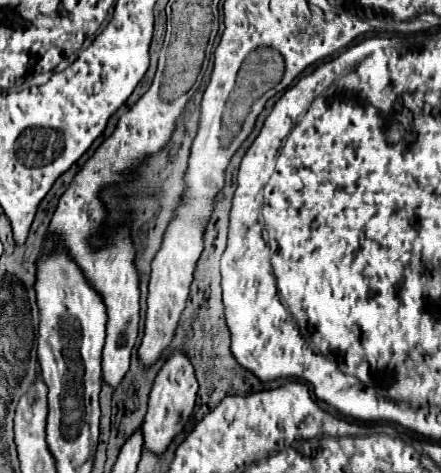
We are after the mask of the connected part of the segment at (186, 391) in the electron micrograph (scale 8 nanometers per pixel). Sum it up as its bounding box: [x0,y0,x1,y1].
[141,349,197,453]

